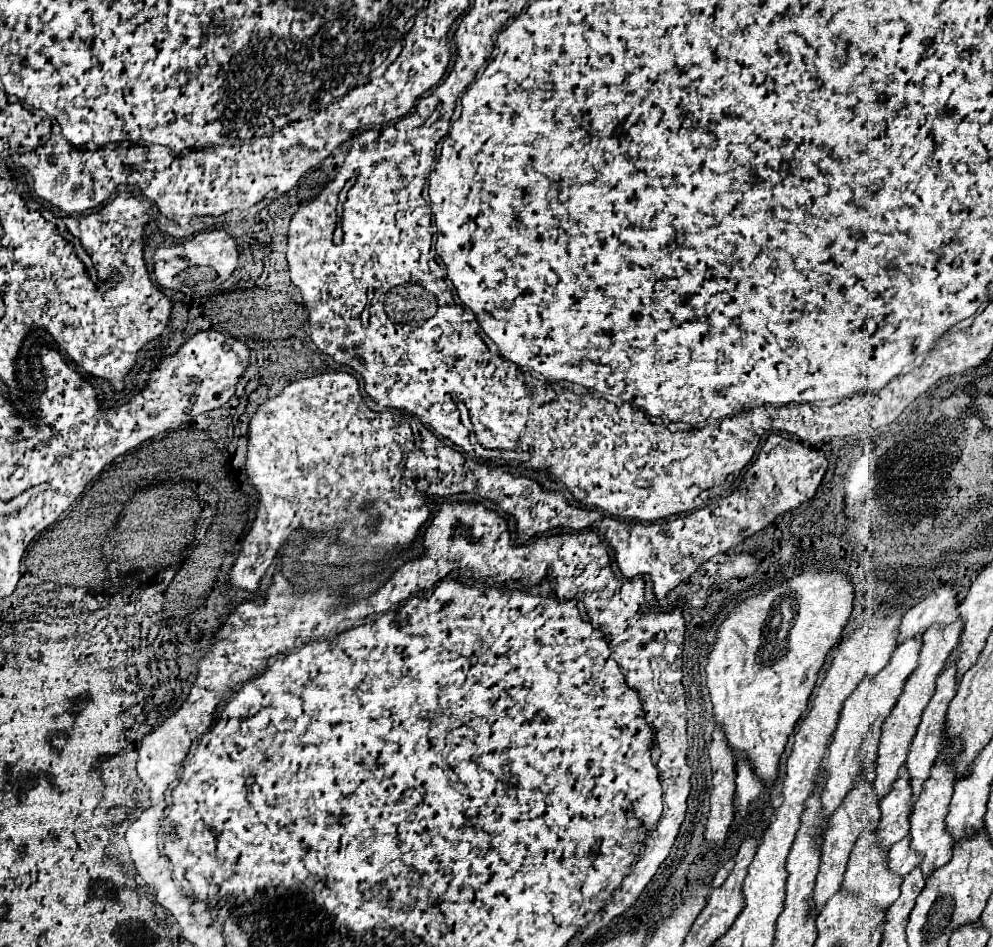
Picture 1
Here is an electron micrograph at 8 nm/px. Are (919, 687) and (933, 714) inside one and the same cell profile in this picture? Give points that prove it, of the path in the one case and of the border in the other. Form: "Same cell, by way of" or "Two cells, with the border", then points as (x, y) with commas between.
Two cells, with the border (905, 765), (908, 749), (916, 734), (922, 713), (930, 699), (934, 696), (937, 678), (945, 668)

